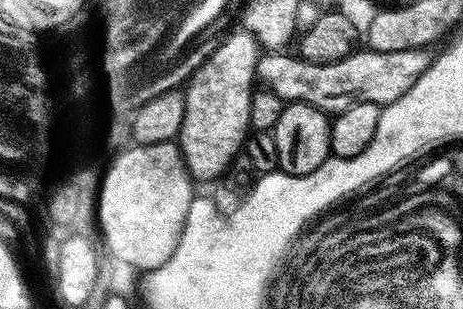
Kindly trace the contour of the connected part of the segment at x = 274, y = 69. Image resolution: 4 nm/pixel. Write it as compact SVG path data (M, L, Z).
M355 49L340 61L310 63L291 53L266 53L259 58L257 78L280 98L310 103L327 113L348 109L353 103L385 105L404 97L408 89L430 68L432 59L425 50L380 53L369 49Z

